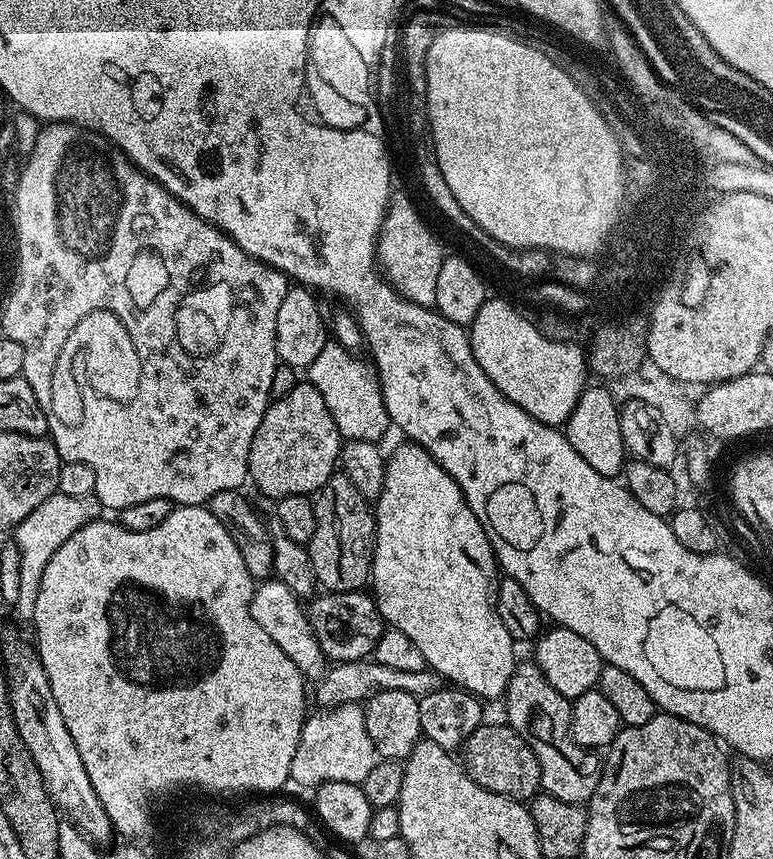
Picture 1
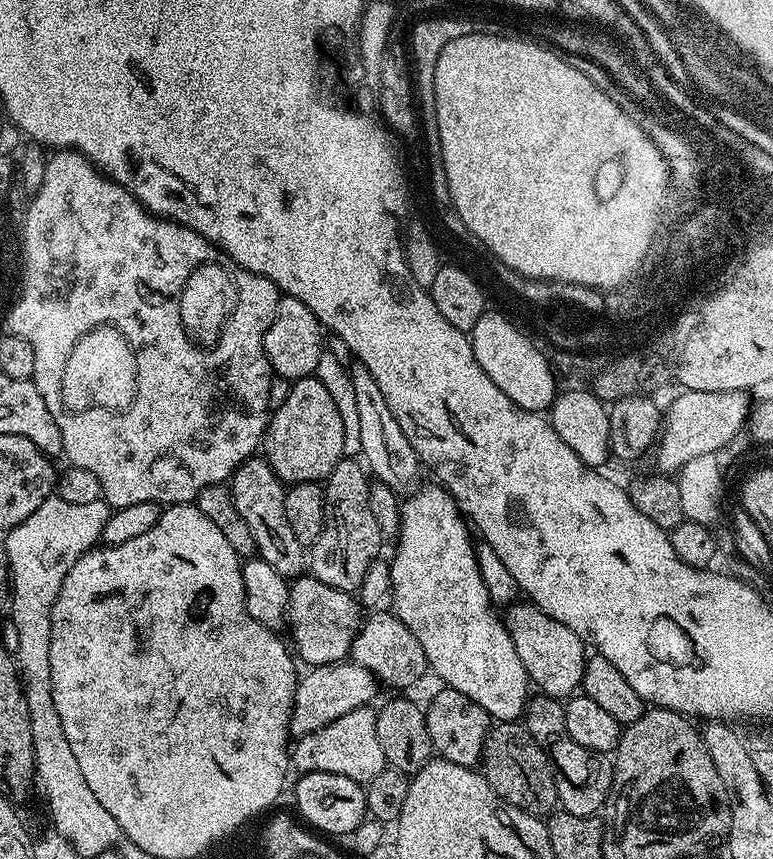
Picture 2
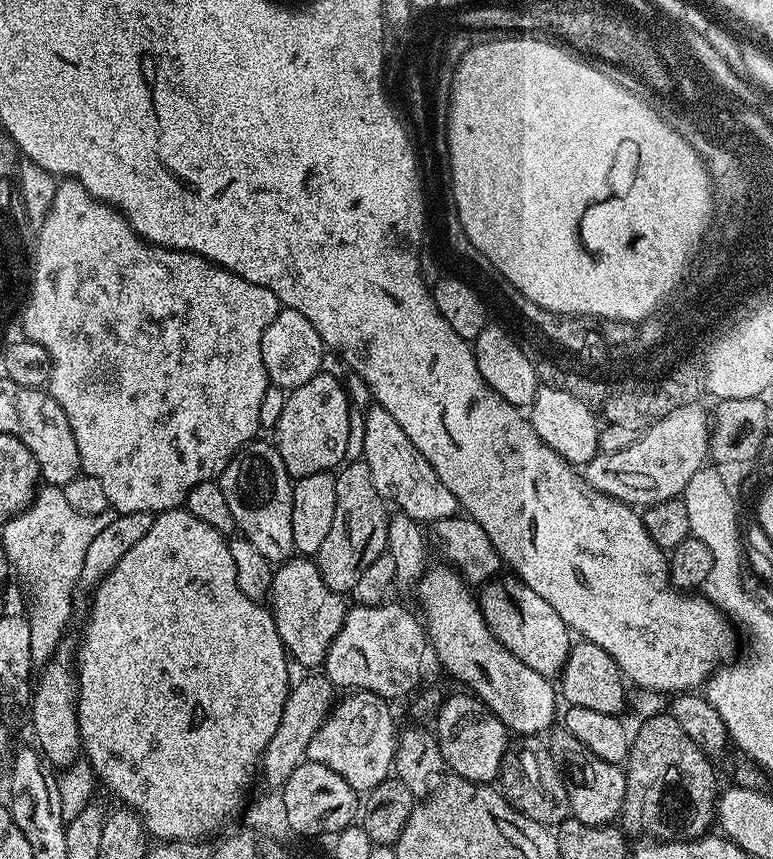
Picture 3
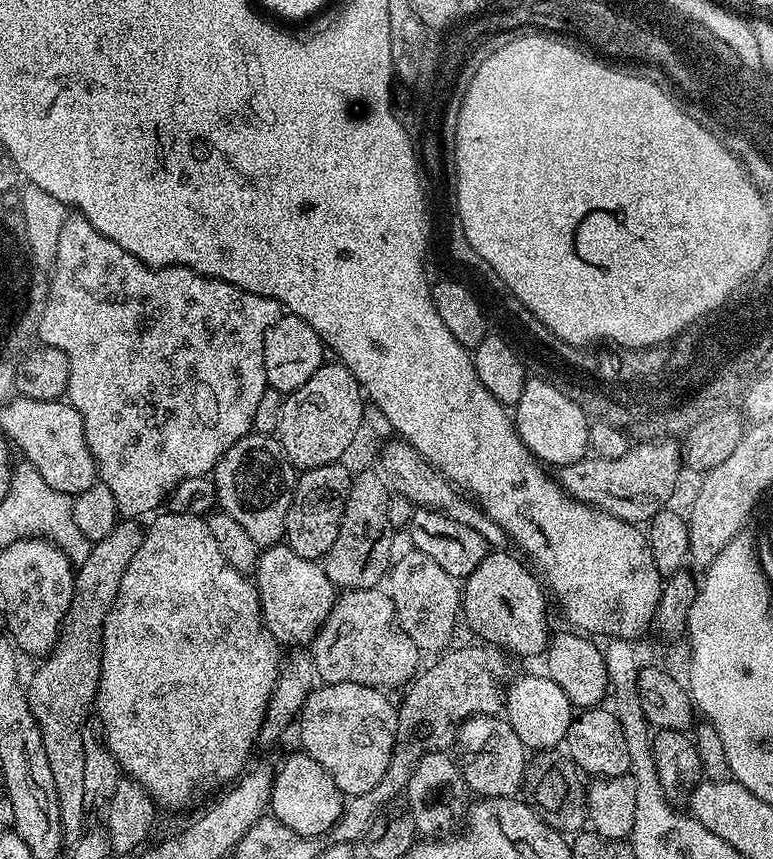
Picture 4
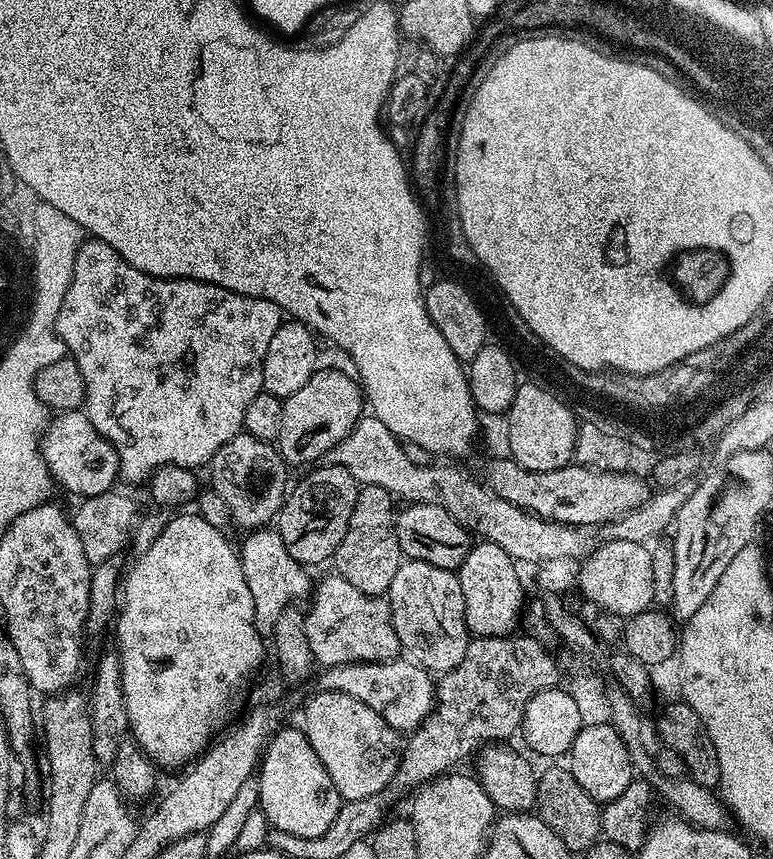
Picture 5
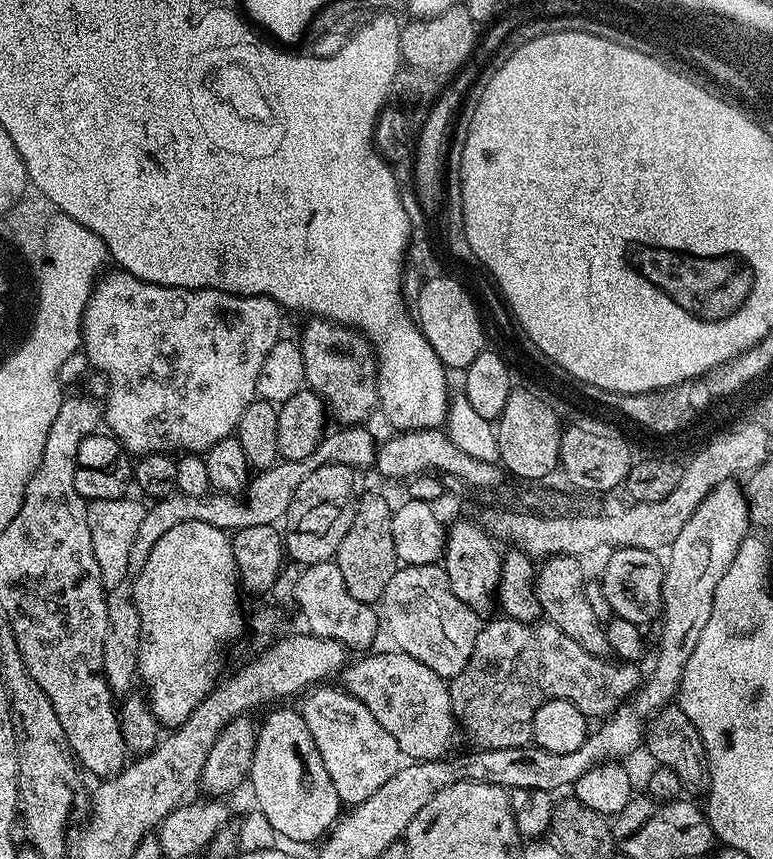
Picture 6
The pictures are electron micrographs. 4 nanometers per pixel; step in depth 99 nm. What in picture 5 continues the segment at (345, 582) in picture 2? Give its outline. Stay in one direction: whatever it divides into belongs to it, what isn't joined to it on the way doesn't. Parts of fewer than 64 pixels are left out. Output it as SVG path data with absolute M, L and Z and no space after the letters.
M361 485L356 491L350 525L332 559L337 575L346 578L352 586L368 596L385 595L402 563L395 525L396 505L393 503L395 501L392 494L384 487Z

